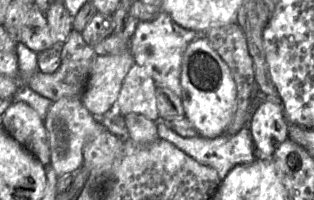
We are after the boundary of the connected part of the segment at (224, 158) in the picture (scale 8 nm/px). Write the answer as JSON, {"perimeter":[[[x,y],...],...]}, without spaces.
{"perimeter":[[[262,92],[255,99],[253,98],[248,112],[248,118],[246,126],[244,126],[236,134],[230,136],[222,134],[216,138],[204,138],[201,136],[197,137],[183,137],[177,134],[174,130],[167,126],[167,122],[157,121],[157,131],[161,139],[167,140],[177,148],[182,150],[184,153],[189,155],[191,158],[196,160],[198,163],[209,166],[215,169],[219,175],[219,178],[224,180],[228,173],[237,165],[249,164],[255,159],[258,159],[257,151],[254,146],[254,141],[249,128],[252,117],[257,108],[266,100],[266,95]]]}

